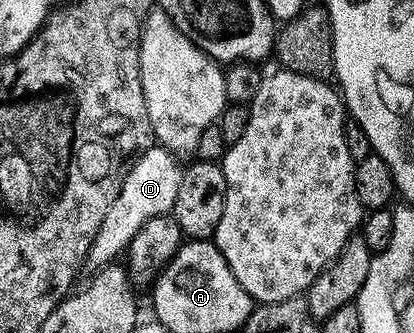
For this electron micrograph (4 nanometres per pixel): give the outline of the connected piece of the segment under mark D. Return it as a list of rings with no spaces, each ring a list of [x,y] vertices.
[[[161,146],[149,148],[131,163],[130,172],[126,175],[124,186],[108,210],[108,218],[100,226],[90,252],[86,255],[87,265],[99,270],[108,264],[115,263],[129,248],[132,238],[148,222],[148,218],[167,215],[176,202],[176,190],[180,190],[183,169],[178,168],[179,161],[174,153]]]

